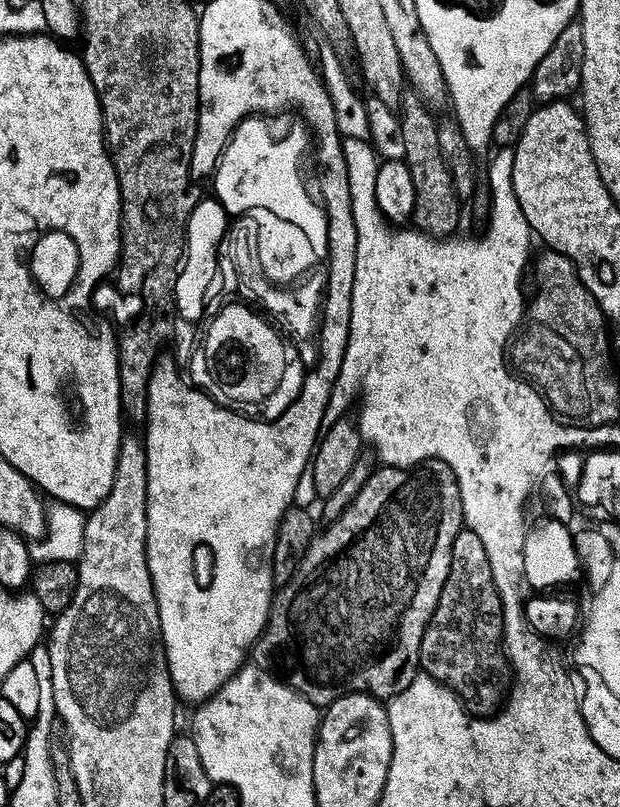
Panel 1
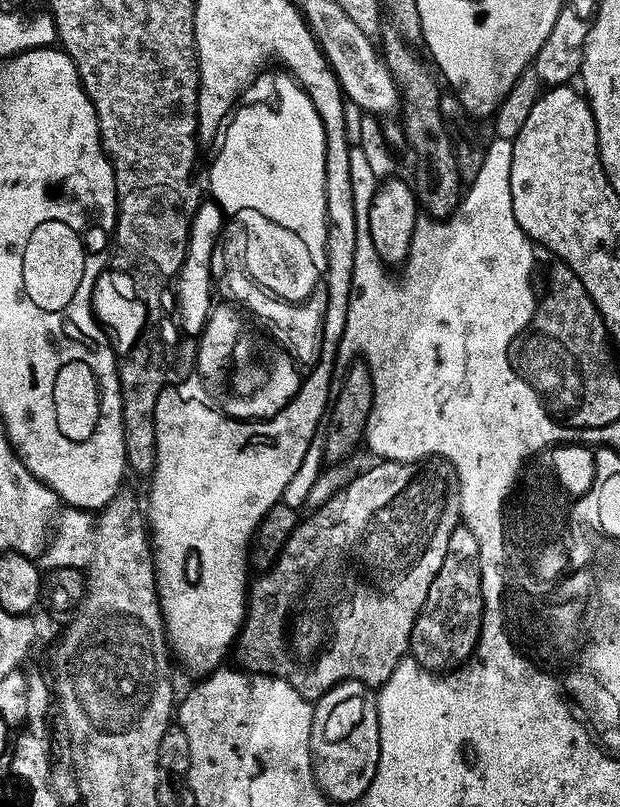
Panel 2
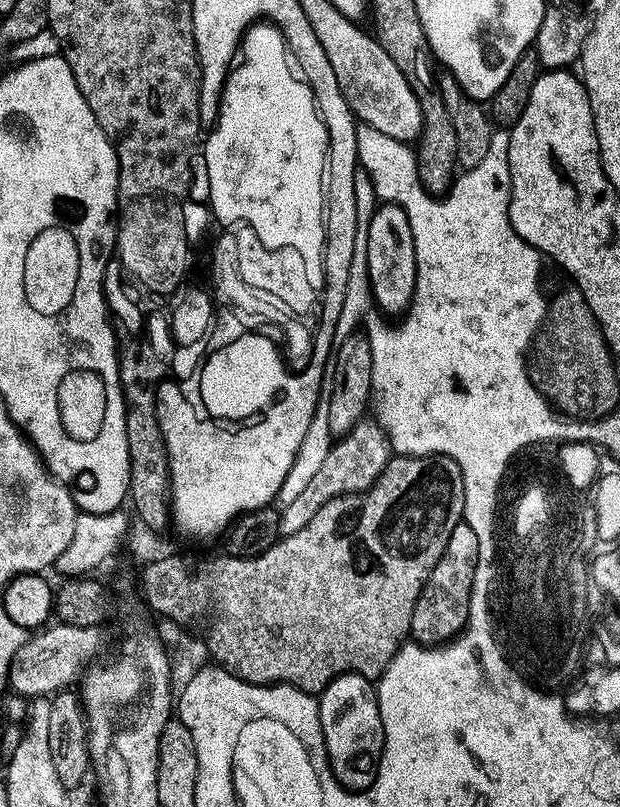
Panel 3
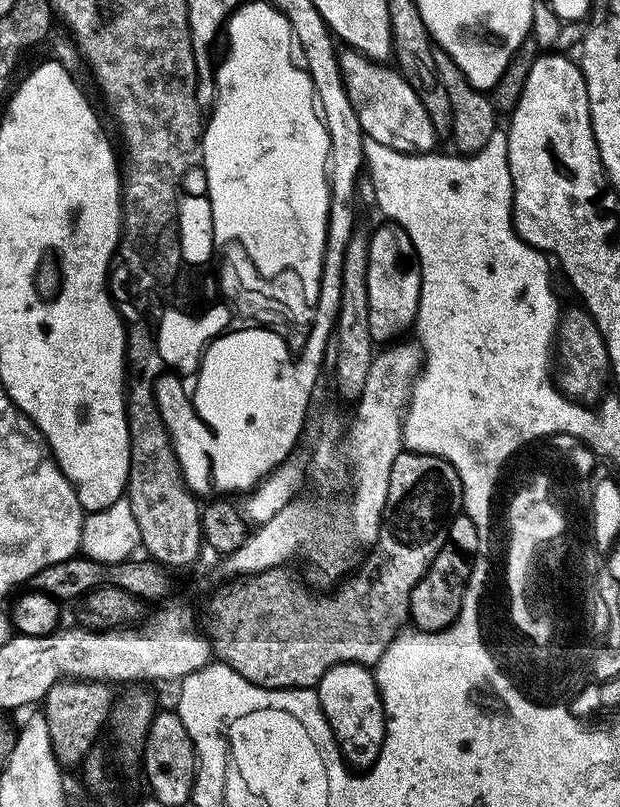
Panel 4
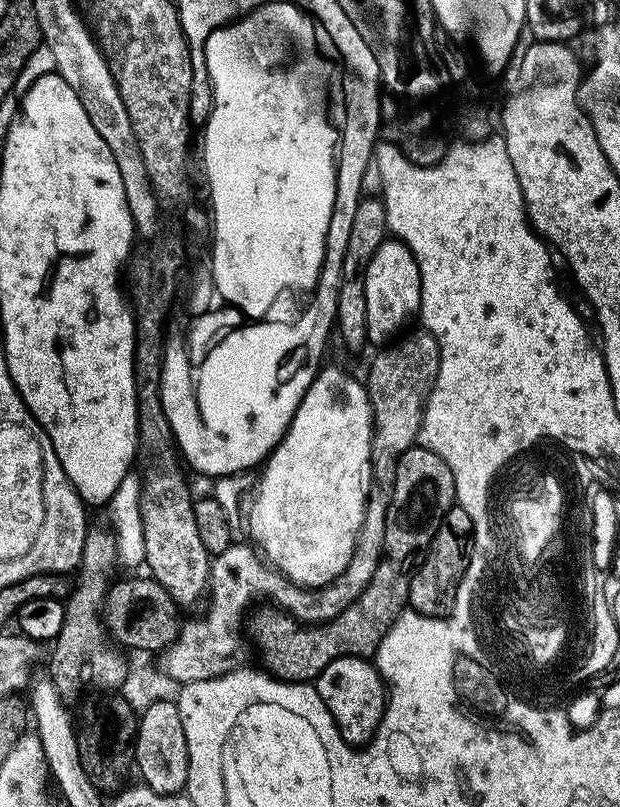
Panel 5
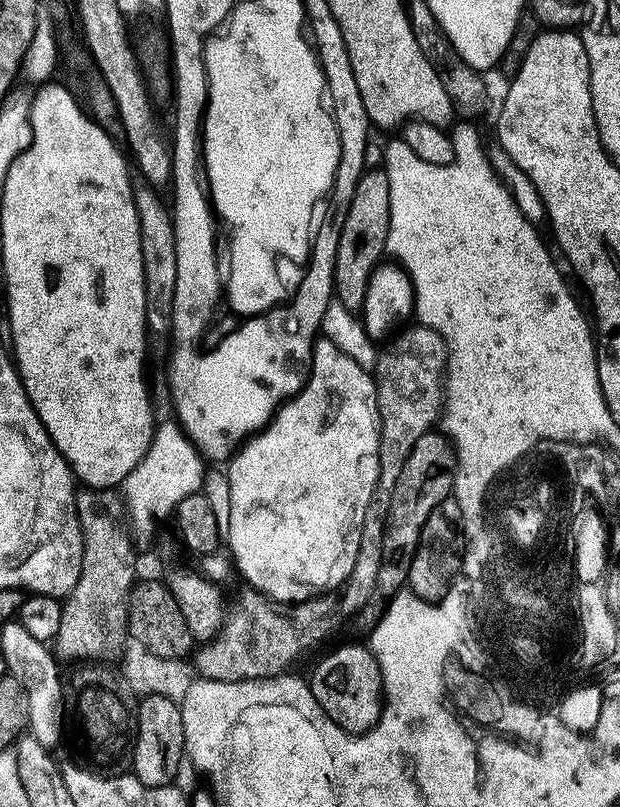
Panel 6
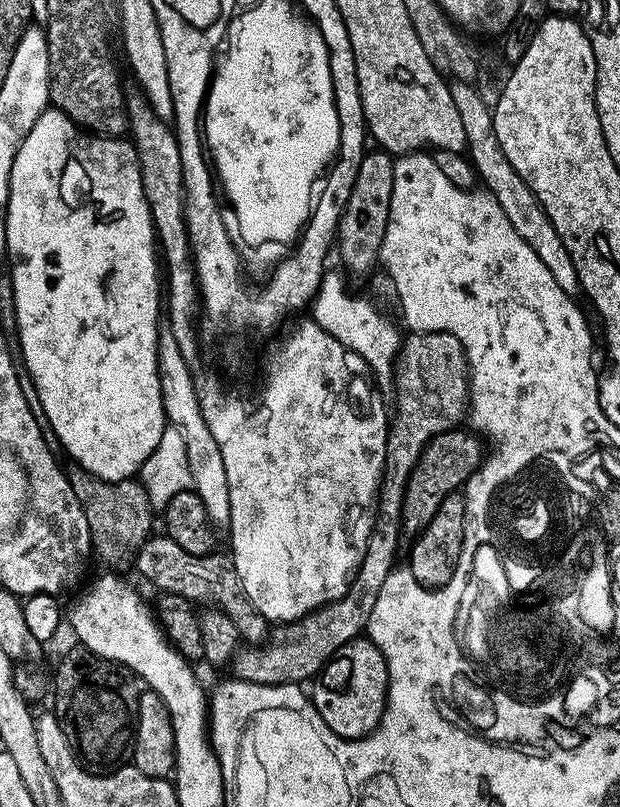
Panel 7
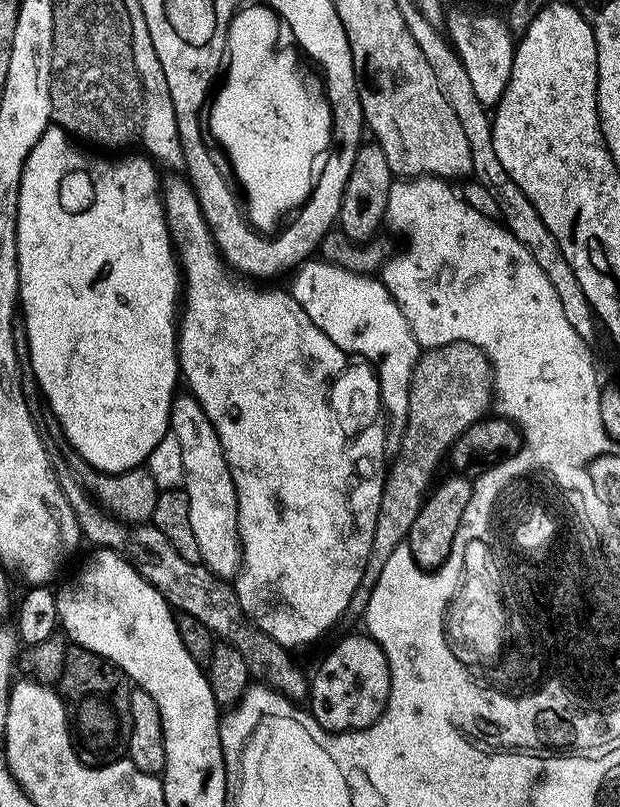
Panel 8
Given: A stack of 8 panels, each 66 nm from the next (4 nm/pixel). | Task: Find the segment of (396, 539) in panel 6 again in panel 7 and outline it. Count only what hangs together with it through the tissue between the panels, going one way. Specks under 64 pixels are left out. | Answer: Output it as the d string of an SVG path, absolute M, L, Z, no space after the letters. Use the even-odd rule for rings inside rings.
M453 430L431 440L426 446L402 497L403 535L409 536L409 538L421 536L424 533L424 528L430 526L430 522L434 520L434 514L438 514L442 502L446 502L446 498L453 496L457 490L463 489L485 459L486 448L481 437L471 431Z

